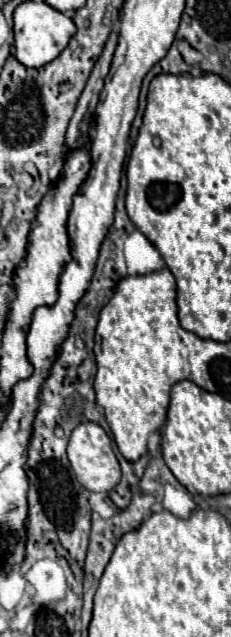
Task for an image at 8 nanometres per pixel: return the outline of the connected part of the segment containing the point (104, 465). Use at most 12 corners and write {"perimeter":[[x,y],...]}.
{"perimeter":[[97,423],[73,429],[70,469],[87,491],[121,479],[111,439]]}

